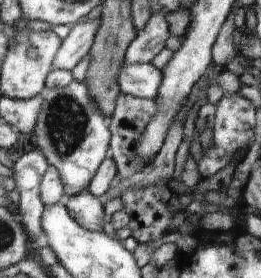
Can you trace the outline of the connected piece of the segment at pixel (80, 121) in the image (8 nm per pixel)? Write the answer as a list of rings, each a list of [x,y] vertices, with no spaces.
[[[74,79],[67,86],[45,89],[34,132],[40,153],[59,173],[64,186],[64,194],[69,196],[79,195],[83,190],[87,190],[93,182],[103,159],[109,155],[111,136],[109,119],[99,110],[95,100],[89,96],[87,84]]]

